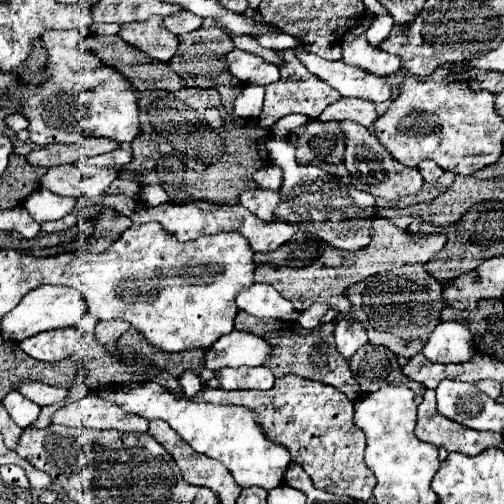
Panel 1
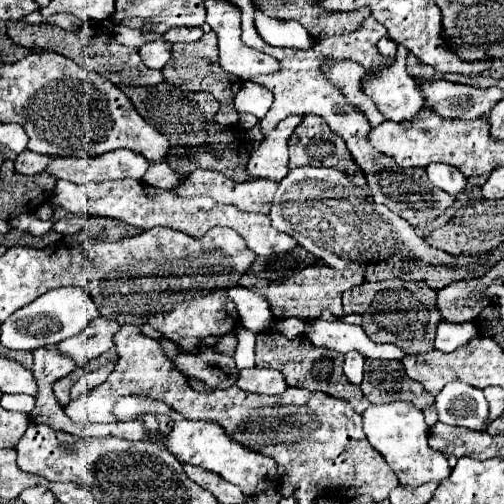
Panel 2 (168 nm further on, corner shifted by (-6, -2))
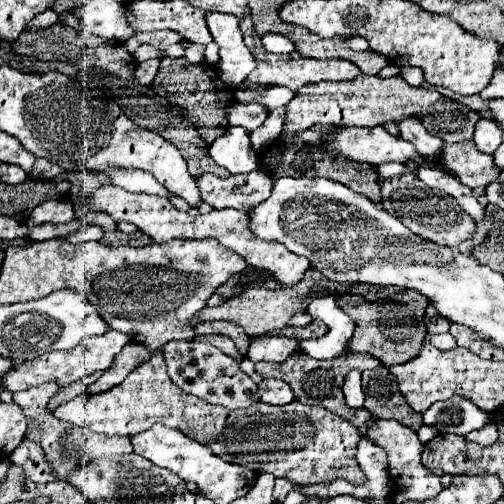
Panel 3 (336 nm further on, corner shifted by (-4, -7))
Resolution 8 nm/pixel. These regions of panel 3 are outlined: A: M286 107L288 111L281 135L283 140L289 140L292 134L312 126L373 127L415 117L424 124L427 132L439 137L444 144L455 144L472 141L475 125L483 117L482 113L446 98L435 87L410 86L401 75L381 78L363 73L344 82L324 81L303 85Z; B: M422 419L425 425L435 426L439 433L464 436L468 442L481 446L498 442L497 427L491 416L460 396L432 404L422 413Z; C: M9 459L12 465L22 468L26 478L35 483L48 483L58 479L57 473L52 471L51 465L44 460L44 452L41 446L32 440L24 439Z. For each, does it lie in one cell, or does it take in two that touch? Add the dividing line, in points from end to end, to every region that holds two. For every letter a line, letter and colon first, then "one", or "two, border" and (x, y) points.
A: one
B: two, border (490, 419), (484, 426), (471, 431), (465, 436)
C: one

